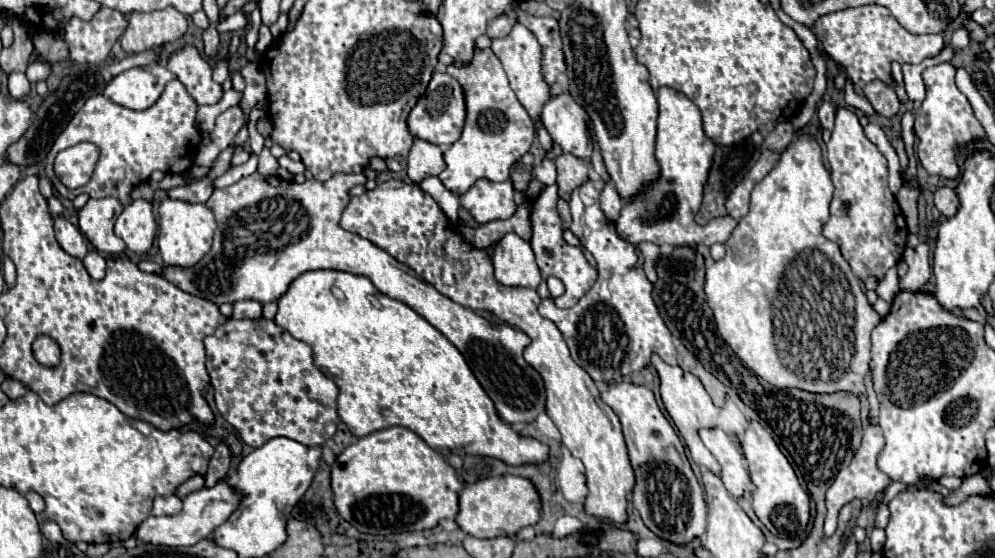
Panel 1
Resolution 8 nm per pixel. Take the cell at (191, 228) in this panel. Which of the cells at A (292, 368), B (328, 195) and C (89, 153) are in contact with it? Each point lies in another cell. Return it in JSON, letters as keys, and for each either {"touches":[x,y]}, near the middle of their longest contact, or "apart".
{"A":"apart","B":{"touches":[210,246]},"C":"apart"}

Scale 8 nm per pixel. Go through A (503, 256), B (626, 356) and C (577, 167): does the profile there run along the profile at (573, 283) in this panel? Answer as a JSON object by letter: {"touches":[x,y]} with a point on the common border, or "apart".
{"A":{"touches":[536,264]},"B":{"touches":[579,299]},"C":{"touches":[556,191]}}

